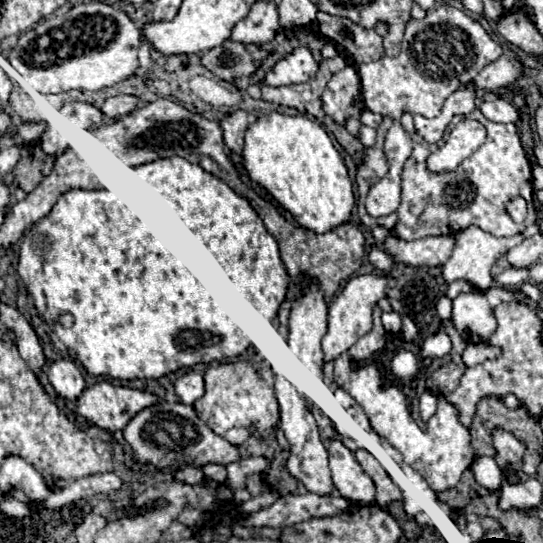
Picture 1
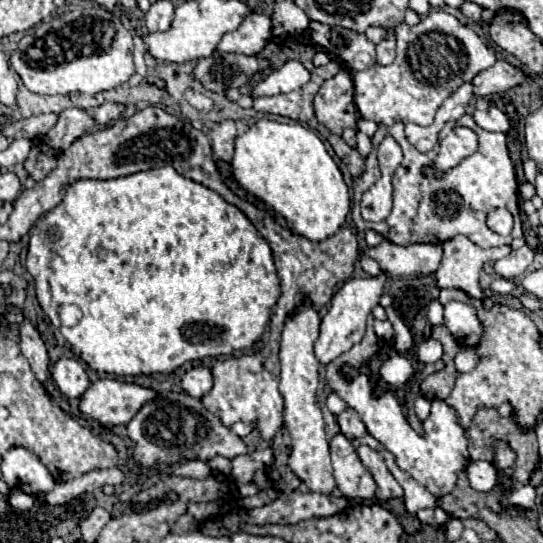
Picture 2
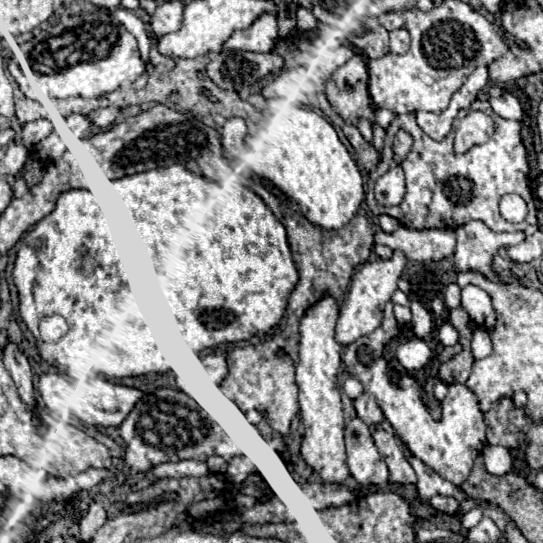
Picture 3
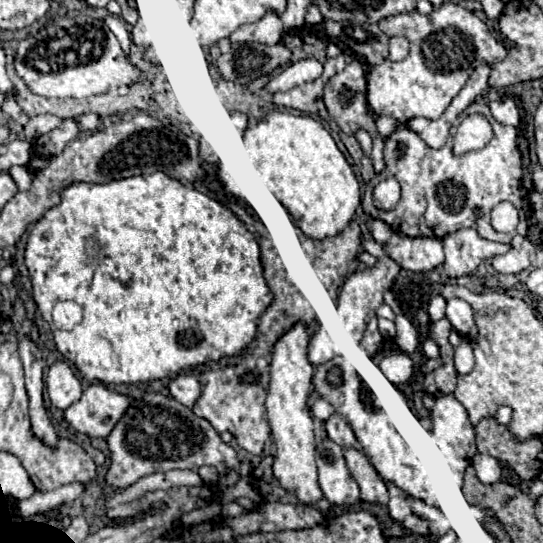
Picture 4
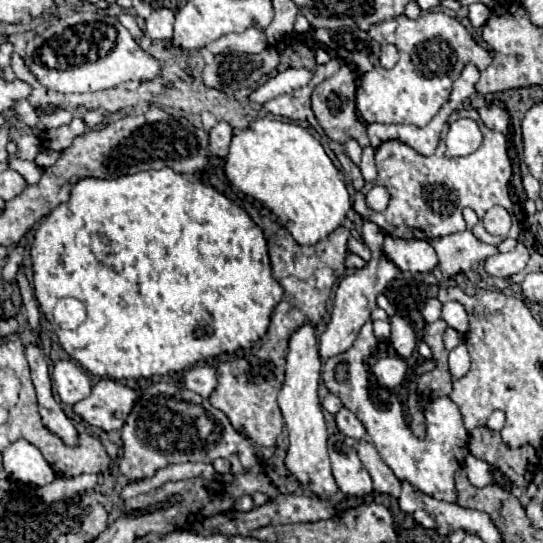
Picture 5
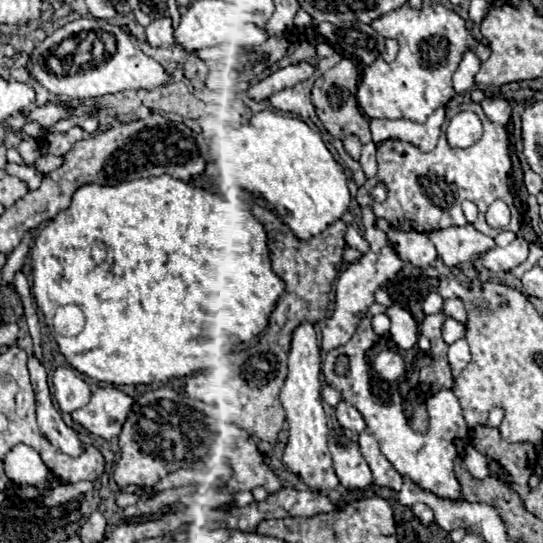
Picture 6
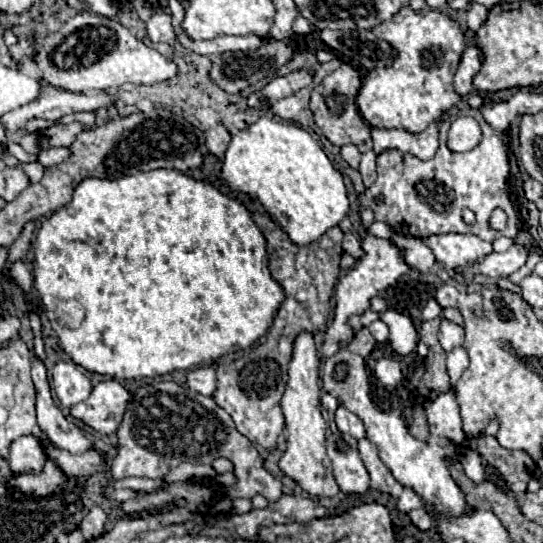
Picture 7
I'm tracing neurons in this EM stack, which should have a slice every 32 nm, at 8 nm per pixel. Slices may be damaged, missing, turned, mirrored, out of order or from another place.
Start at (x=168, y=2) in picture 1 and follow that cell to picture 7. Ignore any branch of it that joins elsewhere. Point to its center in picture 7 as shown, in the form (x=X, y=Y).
(x=160, y=29)

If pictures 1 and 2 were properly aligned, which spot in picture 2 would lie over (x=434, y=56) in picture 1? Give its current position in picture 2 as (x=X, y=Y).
(x=427, y=62)

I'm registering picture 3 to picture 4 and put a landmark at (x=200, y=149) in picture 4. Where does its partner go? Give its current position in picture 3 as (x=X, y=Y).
(x=222, y=140)

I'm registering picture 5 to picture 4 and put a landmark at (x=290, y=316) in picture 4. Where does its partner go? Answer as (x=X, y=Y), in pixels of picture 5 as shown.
(x=299, y=311)

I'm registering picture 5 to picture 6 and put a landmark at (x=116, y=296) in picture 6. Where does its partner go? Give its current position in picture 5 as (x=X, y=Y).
(x=117, y=290)

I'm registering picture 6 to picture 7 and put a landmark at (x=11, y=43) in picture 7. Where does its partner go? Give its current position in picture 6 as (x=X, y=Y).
(x=10, y=49)

